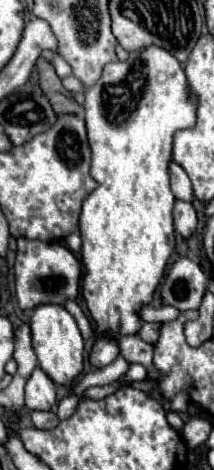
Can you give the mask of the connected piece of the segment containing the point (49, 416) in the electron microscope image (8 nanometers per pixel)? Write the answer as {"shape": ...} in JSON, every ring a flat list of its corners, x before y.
{"shape":[[31,412,31,422,39,430,53,430,59,424,59,418,53,412]]}

